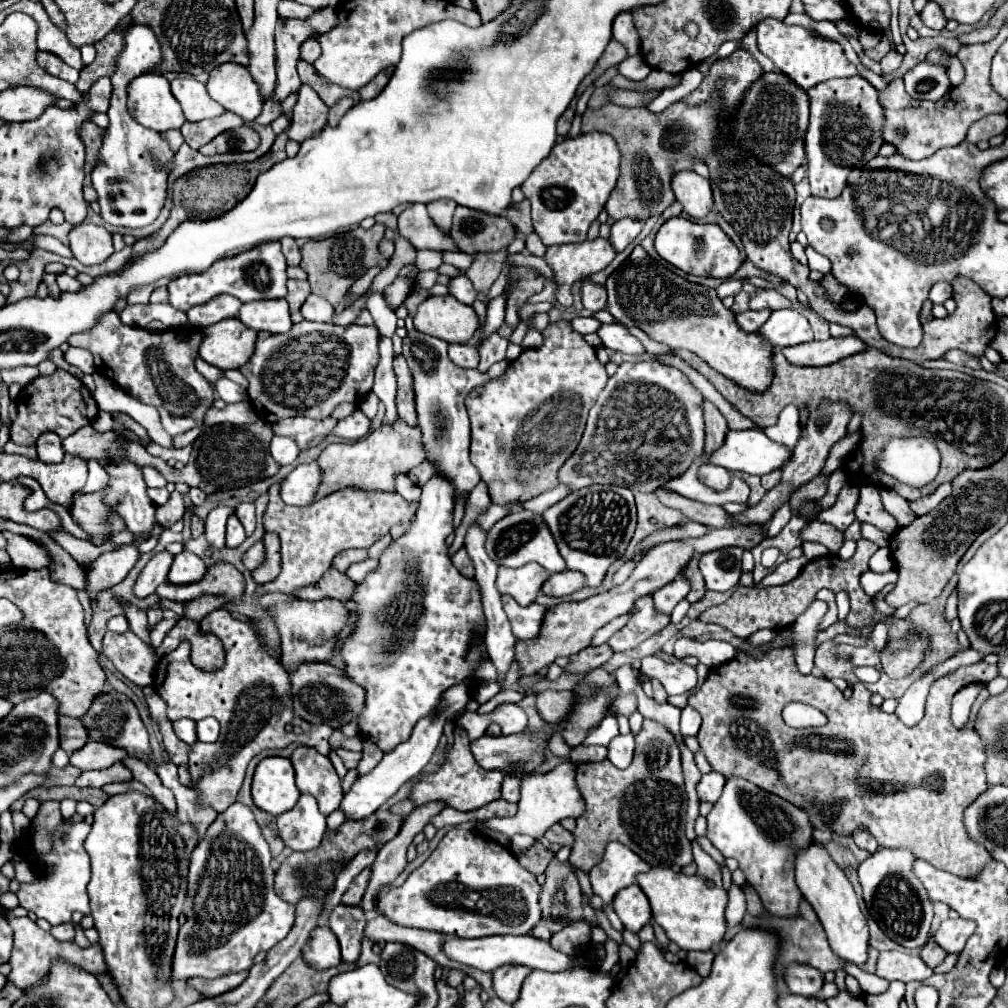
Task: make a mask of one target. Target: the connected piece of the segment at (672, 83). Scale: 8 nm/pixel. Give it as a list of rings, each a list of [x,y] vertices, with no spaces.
[[[652,69],[648,77],[643,81],[632,81],[617,75],[613,77],[611,85],[615,87],[625,87],[625,89],[636,90],[636,91],[647,91],[651,89],[663,90],[666,88],[676,87],[681,81],[681,75],[674,76],[673,74],[661,71],[659,69]]]

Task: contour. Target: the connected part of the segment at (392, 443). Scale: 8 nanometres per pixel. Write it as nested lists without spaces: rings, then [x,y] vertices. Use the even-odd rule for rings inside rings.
[[[403,419],[395,423],[383,423],[379,429],[371,431],[359,441],[353,443],[333,443],[323,449],[317,463],[323,469],[323,481],[319,487],[319,499],[345,489],[349,485],[359,489],[377,489],[377,491],[395,491],[393,475],[397,471],[409,471],[411,467],[423,463],[427,457],[423,447],[423,437],[419,427],[407,427]]]

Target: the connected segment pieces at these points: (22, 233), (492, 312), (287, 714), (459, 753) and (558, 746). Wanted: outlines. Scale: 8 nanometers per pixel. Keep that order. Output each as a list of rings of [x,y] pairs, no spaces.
[[[21,225],[21,227],[17,227],[17,229],[11,229],[11,235],[7,237],[7,241],[9,241],[9,243],[23,243],[23,241],[27,241],[31,235],[33,235],[33,229],[27,227],[27,225]]]
[[[507,289],[499,295],[499,297],[495,297],[495,299],[491,299],[489,303],[487,303],[487,315],[485,315],[485,323],[483,323],[483,327],[479,329],[479,337],[483,339],[483,337],[487,337],[487,335],[491,335],[491,333],[495,333],[501,325],[503,325],[503,319],[505,319],[505,307],[507,307]]]
[[[217,609],[201,621],[201,633],[211,633],[221,639],[227,653],[223,669],[213,673],[197,669],[189,659],[191,643],[183,641],[175,651],[159,659],[153,689],[167,701],[167,707],[175,707],[175,719],[203,719],[209,715],[221,723],[217,743],[195,743],[189,753],[189,771],[193,779],[191,787],[203,793],[203,803],[221,813],[235,801],[245,779],[245,769],[255,755],[267,749],[287,747],[289,743],[315,747],[319,753],[327,755],[331,751],[329,737],[333,727],[327,723],[324,726],[313,725],[310,733],[299,735],[285,731],[285,725],[295,717],[295,711],[291,711],[289,675],[281,663],[265,651],[265,643],[261,641],[255,621],[251,621],[249,627],[249,623],[233,619],[227,609]]]
[[[455,725],[453,737],[455,737],[455,743],[453,743],[453,749],[451,749],[445,765],[433,775],[423,775],[419,779],[419,783],[415,785],[415,789],[411,791],[409,797],[415,801],[415,805],[423,805],[427,801],[439,799],[459,811],[473,811],[473,809],[479,809],[501,797],[503,773],[501,771],[483,771],[483,767],[479,767],[479,763],[475,763],[467,733],[459,725]]]
[[[560,725],[557,726],[556,731],[551,737],[550,745],[549,748],[551,752],[560,758],[566,757],[569,754],[569,747],[567,744],[564,742],[561,732],[562,732],[562,727]]]

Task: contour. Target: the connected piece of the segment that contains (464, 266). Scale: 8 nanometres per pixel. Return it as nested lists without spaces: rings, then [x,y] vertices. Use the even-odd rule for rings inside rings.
[[[443,251],[443,263],[451,263],[455,267],[459,267],[461,271],[467,271],[473,263],[474,256],[466,253],[451,253],[451,251]]]

